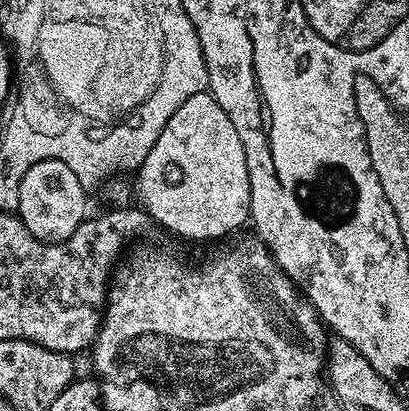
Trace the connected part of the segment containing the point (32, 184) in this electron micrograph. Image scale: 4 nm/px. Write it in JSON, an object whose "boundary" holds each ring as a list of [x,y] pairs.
{"boundary":[[[45,159],[34,163],[21,178],[16,213],[31,234],[46,244],[56,244],[72,236],[88,215],[87,190],[81,186],[77,174],[59,159]]]}

